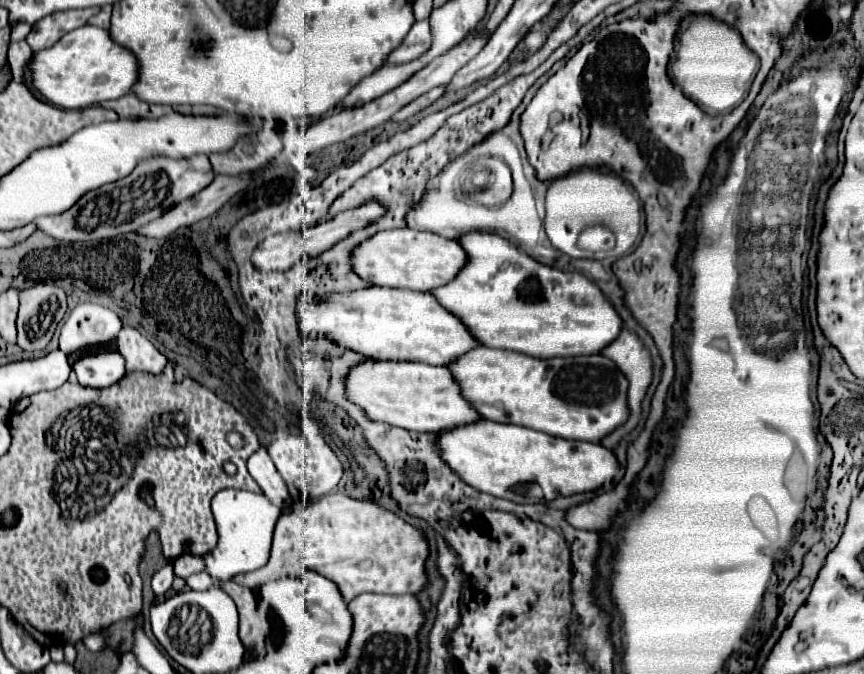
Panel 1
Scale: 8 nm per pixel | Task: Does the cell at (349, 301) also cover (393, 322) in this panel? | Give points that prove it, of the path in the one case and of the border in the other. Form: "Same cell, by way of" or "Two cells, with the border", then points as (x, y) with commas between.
Same cell, by way of (369, 314)

